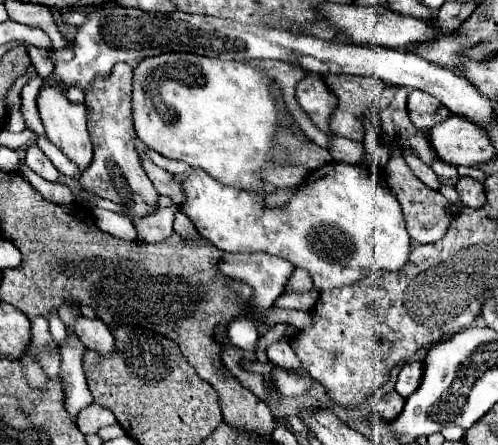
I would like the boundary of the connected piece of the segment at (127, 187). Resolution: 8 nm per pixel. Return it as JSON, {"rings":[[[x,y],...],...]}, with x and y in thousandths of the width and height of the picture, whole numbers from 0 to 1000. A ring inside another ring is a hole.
{"rings":[[[233,144],[217,175],[193,180],[185,202],[173,211],[177,243],[177,292],[189,324],[189,360],[161,396],[161,422],[193,440],[217,445],[241,458],[265,499],[293,481],[317,472],[317,431],[285,382],[281,355],[269,337],[269,283],[261,252],[261,211],[265,211],[265,153],[257,144]]]}

